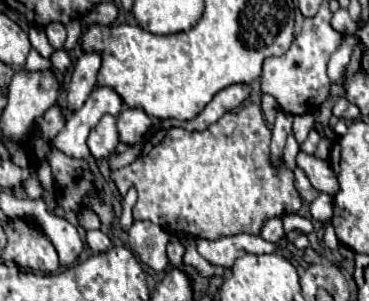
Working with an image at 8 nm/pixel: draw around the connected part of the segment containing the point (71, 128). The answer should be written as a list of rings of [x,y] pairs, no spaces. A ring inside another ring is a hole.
[[[93,89],[85,105],[65,121],[63,131],[53,141],[59,141],[59,151],[69,157],[89,157],[89,147],[85,143],[89,131],[103,115],[119,115],[121,109],[123,101],[113,89]]]

